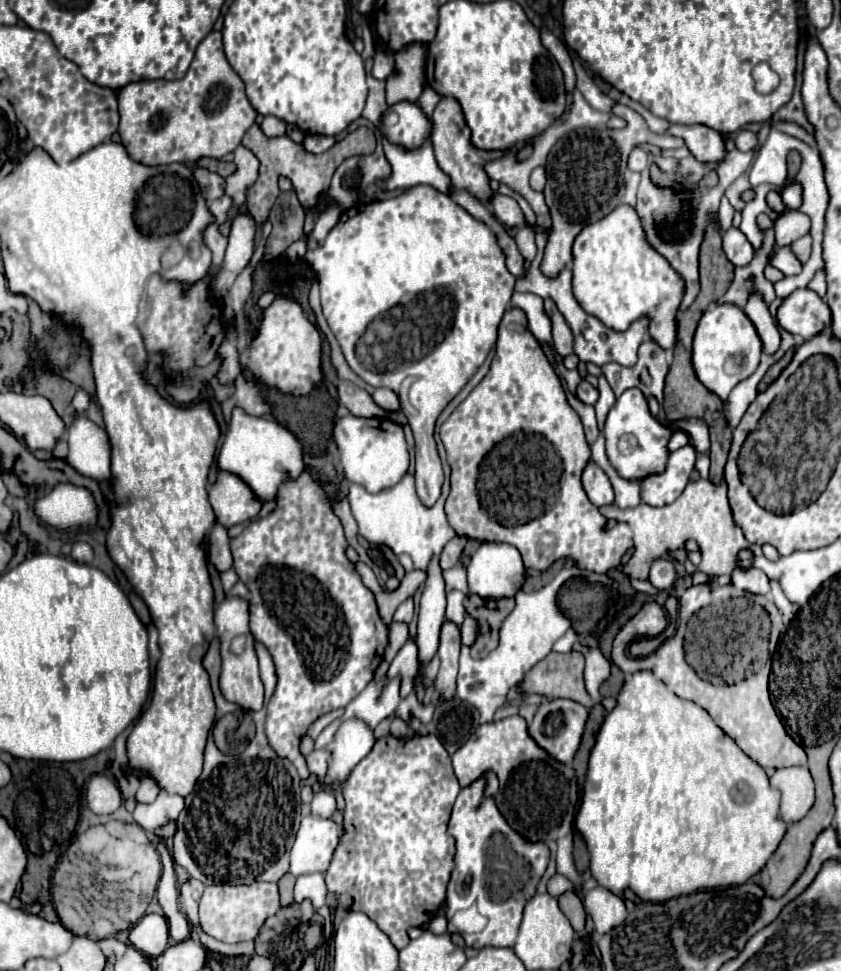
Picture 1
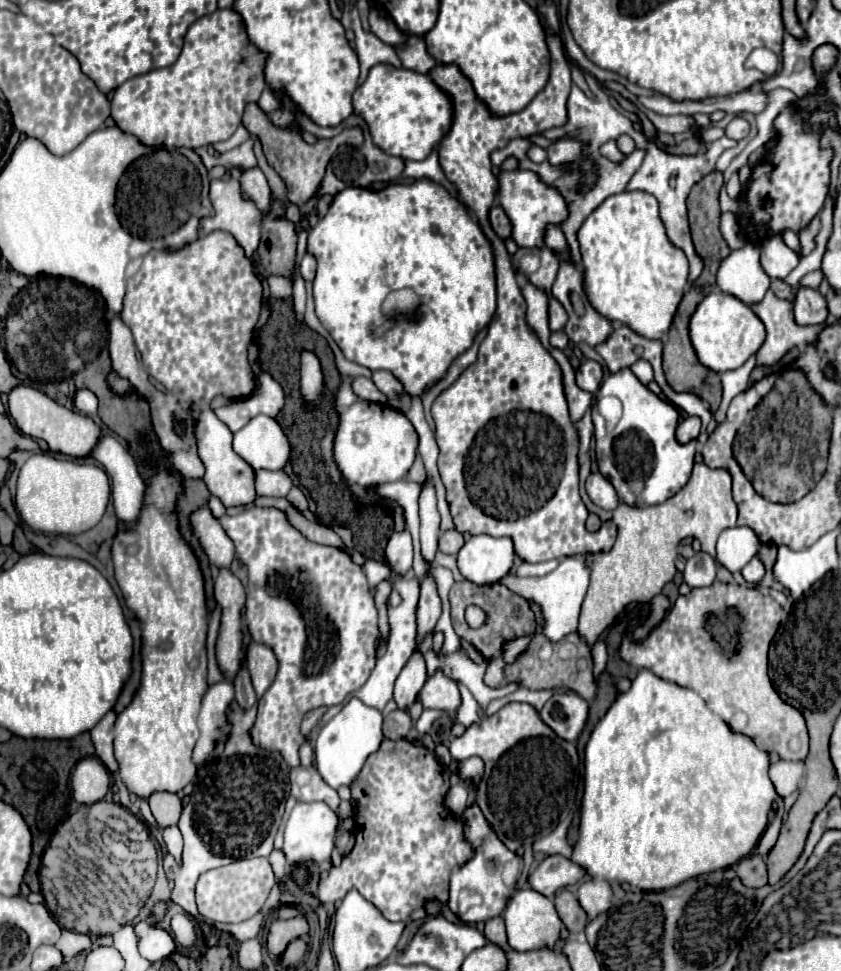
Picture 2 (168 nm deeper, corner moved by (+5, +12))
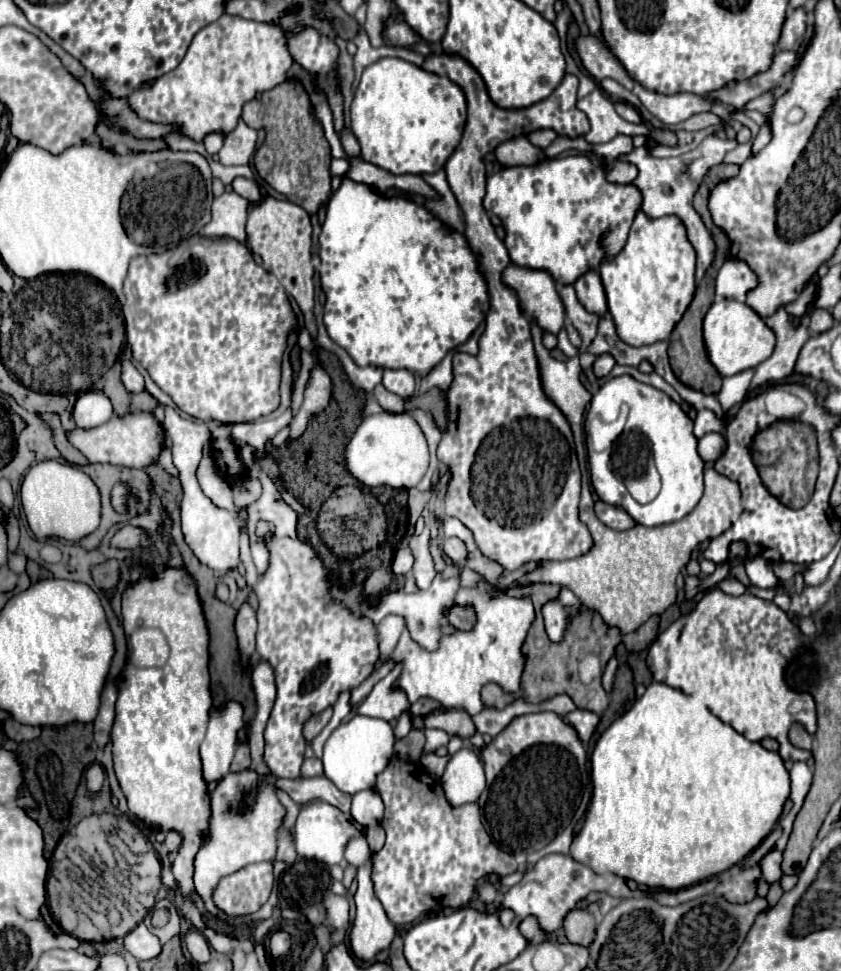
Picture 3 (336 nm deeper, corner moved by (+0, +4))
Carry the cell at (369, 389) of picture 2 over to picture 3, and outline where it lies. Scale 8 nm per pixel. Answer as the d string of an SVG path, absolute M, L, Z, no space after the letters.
M383 384L375 388L375 398L377 402L387 410L387 412L403 412L405 410L405 400L393 392L389 392Z

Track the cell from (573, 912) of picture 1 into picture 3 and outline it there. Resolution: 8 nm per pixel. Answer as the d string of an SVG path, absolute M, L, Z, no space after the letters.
M573 910L569 912L569 916L565 916L563 922L567 940L573 944L581 944L581 946L589 946L595 938L595 918L587 912L587 910Z

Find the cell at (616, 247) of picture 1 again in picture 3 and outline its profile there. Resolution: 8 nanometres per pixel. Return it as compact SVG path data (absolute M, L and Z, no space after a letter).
M637 212L625 248L599 268L607 306L621 340L633 346L669 340L695 294L695 250L677 216L647 218Z

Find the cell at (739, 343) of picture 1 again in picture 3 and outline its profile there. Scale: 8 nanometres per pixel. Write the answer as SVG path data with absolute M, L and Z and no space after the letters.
M719 300L709 308L703 322L703 338L709 360L721 376L735 376L743 370L755 368L757 364L767 360L775 348L773 330L763 322L761 316L757 316L757 312L737 300Z

